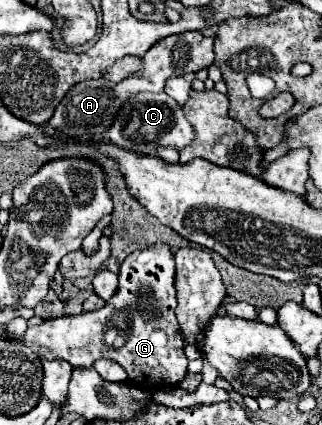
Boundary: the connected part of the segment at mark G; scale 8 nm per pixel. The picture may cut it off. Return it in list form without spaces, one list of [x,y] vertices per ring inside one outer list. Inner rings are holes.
[[[156,243],[144,251],[134,251],[122,265],[120,265],[120,287],[118,291],[114,293],[114,297],[98,311],[94,313],[80,313],[80,315],[64,315],[64,317],[56,317],[56,319],[46,319],[42,321],[40,325],[34,325],[34,327],[28,327],[22,341],[26,343],[26,347],[34,349],[40,353],[40,357],[48,359],[48,361],[54,361],[54,359],[60,359],[60,361],[68,361],[74,369],[90,369],[94,365],[94,361],[98,359],[110,359],[110,361],[116,361],[126,373],[128,373],[128,381],[136,387],[142,387],[142,389],[152,389],[152,385],[156,387],[168,387],[168,385],[178,385],[184,375],[186,375],[186,355],[184,355],[184,339],[182,339],[182,333],[180,333],[180,327],[178,327],[178,321],[176,321],[176,315],[174,315],[174,309],[176,309],[176,289],[174,289],[174,255],[170,253],[170,247],[168,245],[162,245],[162,243]],[[146,305],[152,305],[156,307],[158,311],[156,313],[148,313],[146,311]]]

